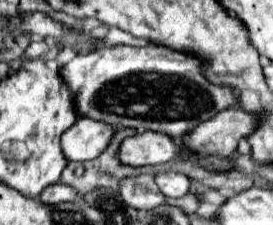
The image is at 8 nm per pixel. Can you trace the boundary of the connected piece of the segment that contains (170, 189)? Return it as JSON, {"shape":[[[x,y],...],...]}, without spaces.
{"shape":[[[175,171],[159,173],[159,175],[155,175],[155,181],[157,181],[161,193],[165,193],[167,197],[185,197],[191,187],[191,179],[183,173],[175,173]]]}

